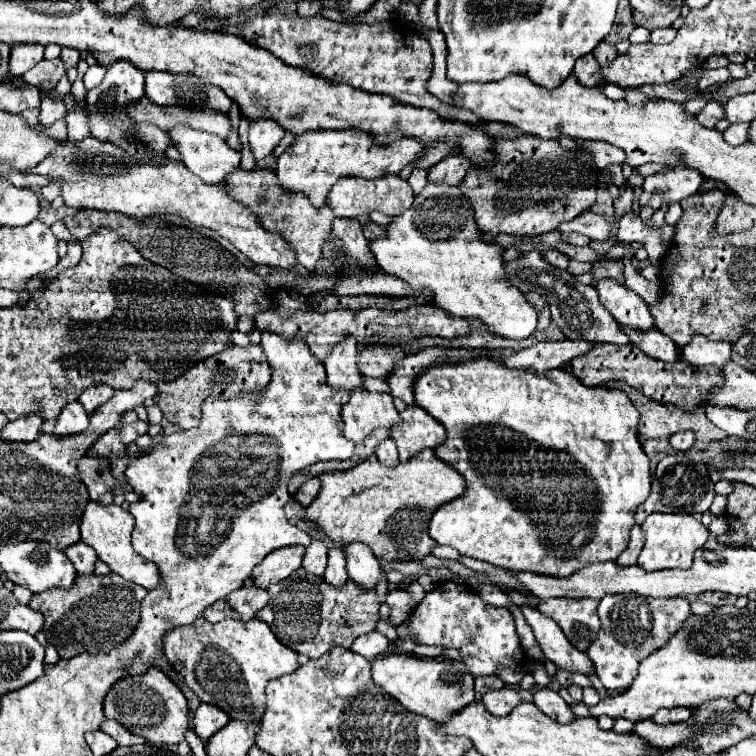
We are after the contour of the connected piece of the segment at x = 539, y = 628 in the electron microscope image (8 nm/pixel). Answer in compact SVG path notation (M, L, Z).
M523 607L523 615L531 625L535 639L543 649L543 655L551 663L569 673L583 673L583 675L591 673L593 663L589 661L589 657L573 649L573 645L569 645L567 637L561 633L561 629L557 629L557 623L549 621L549 617L541 617L541 613L537 613L537 609L531 607Z

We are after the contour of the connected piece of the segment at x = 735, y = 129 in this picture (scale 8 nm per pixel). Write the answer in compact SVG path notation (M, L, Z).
M729 125L723 131L723 139L729 145L741 145L747 141L747 129L749 129L749 125Z

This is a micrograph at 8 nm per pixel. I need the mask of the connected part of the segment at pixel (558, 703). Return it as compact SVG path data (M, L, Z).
M535 689L533 697L535 697L535 705L547 717L553 717L559 723L571 723L571 721L575 721L573 709L563 701L563 697L557 691L551 691L551 689Z

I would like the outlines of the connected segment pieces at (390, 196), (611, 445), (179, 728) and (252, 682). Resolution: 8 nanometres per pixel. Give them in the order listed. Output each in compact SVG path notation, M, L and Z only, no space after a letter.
M387 175L387 177L381 177L377 181L361 181L357 177L341 179L329 191L327 203L333 209L335 217L357 219L357 217L369 215L371 211L379 211L379 213L391 215L391 217L401 215L403 211L407 211L413 205L413 199L415 199L415 195L413 195L413 191L405 179L401 179L399 175Z
M479 357L467 363L443 363L427 369L425 375L415 381L415 403L445 425L447 441L435 447L435 455L447 465L451 465L455 471L459 471L465 479L463 495L439 505L431 515L429 535L437 545L449 545L465 557L487 561L509 571L529 571L551 577L569 577L581 567L595 561L615 561L621 551L625 551L629 531L635 525L635 509L649 497L651 471L649 459L639 443L639 413L629 403L623 391L607 387L585 387L581 385L581 381L577 381L571 373L565 373L563 369L555 369L549 373L521 373L519 369L505 369L501 361L489 361L487 357Z
M149 667L145 675L127 675L125 679L119 679L103 699L103 713L107 719L121 723L133 735L141 735L155 745L185 741L185 729L189 727L189 707L185 695L157 667Z
M203 617L193 625L169 629L163 637L163 651L177 673L183 675L187 687L203 701L223 709L229 719L259 723L265 713L265 687L271 679L297 671L297 653L279 643L269 625L259 619L247 623L225 619L209 623Z

